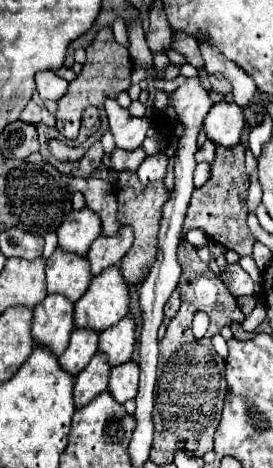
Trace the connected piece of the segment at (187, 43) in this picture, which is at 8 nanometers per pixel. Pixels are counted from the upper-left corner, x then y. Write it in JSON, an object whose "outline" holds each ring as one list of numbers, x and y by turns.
{"outline":[[177,33,177,35,173,37,173,41,171,41,171,49,173,49,173,51,179,51,181,55,185,55,185,59,187,59,193,67,201,69,201,81,203,81,203,87,205,87,207,91,211,91,209,75,205,73,205,61,203,61,203,57,201,57,201,53,199,53,197,41,195,41,193,37,185,35,185,33]]}

